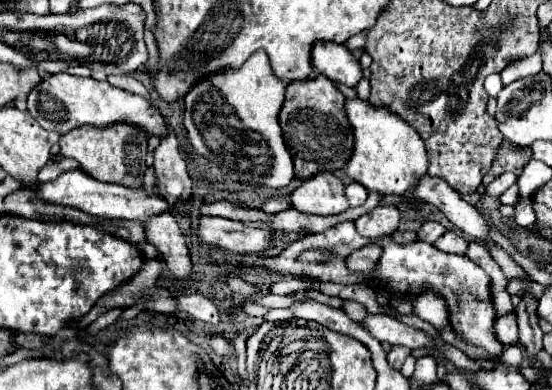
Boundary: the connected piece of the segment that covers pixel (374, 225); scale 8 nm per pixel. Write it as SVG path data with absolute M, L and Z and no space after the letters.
M378 205L370 213L358 217L354 225L362 237L376 239L376 237L394 233L398 227L398 221L400 221L400 211L396 205Z

